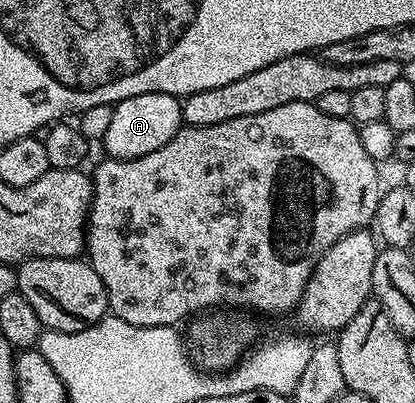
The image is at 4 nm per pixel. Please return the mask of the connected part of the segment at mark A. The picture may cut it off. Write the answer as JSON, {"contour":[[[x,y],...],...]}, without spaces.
{"contour":[[[144,93],[131,95],[127,99],[113,105],[111,124],[103,142],[110,158],[118,161],[139,159],[143,155],[151,155],[151,151],[159,151],[163,143],[171,143],[175,135],[183,127],[181,120],[181,101],[166,93]]]}

